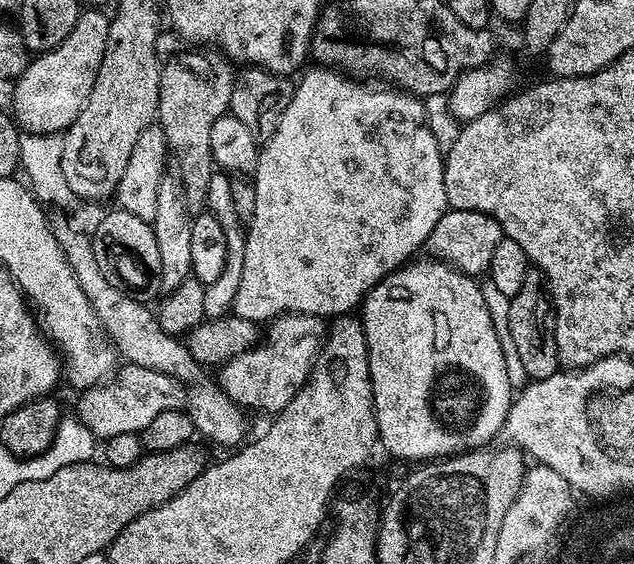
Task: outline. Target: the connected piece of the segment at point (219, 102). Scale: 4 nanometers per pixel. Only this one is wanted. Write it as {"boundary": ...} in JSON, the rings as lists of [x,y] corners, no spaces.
{"boundary":[[[161,32],[157,36],[161,75],[156,121],[165,134],[165,145],[172,161],[173,158],[177,161],[177,174],[185,189],[186,204],[201,208],[206,205],[206,190],[215,173],[210,145],[211,126],[226,117],[229,110],[235,66],[224,54],[213,48],[177,50],[178,35],[168,33]]]}

